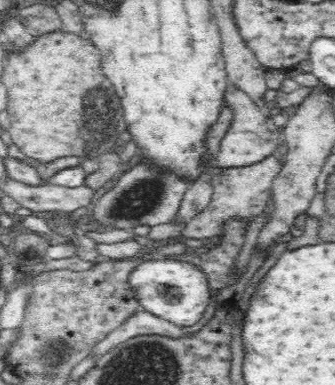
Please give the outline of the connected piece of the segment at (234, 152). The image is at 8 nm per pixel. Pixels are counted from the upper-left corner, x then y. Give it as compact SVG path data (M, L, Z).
M229 89L225 92L225 101L234 108L234 117L229 131L220 141L219 151L215 154L218 168L239 168L262 162L268 156L277 153L281 144L280 129L271 120L271 115L266 110L255 106L243 91Z

